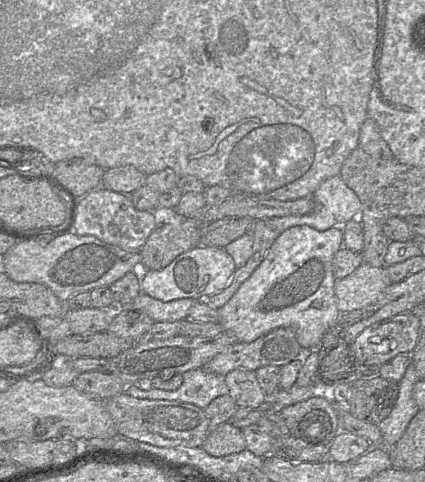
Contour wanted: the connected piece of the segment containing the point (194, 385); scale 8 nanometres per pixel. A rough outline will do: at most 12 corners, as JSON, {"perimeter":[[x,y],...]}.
{"perimeter":[[203,367],[183,373],[173,391],[142,390],[128,384],[135,398],[181,401],[204,409],[227,394],[223,375]]}

